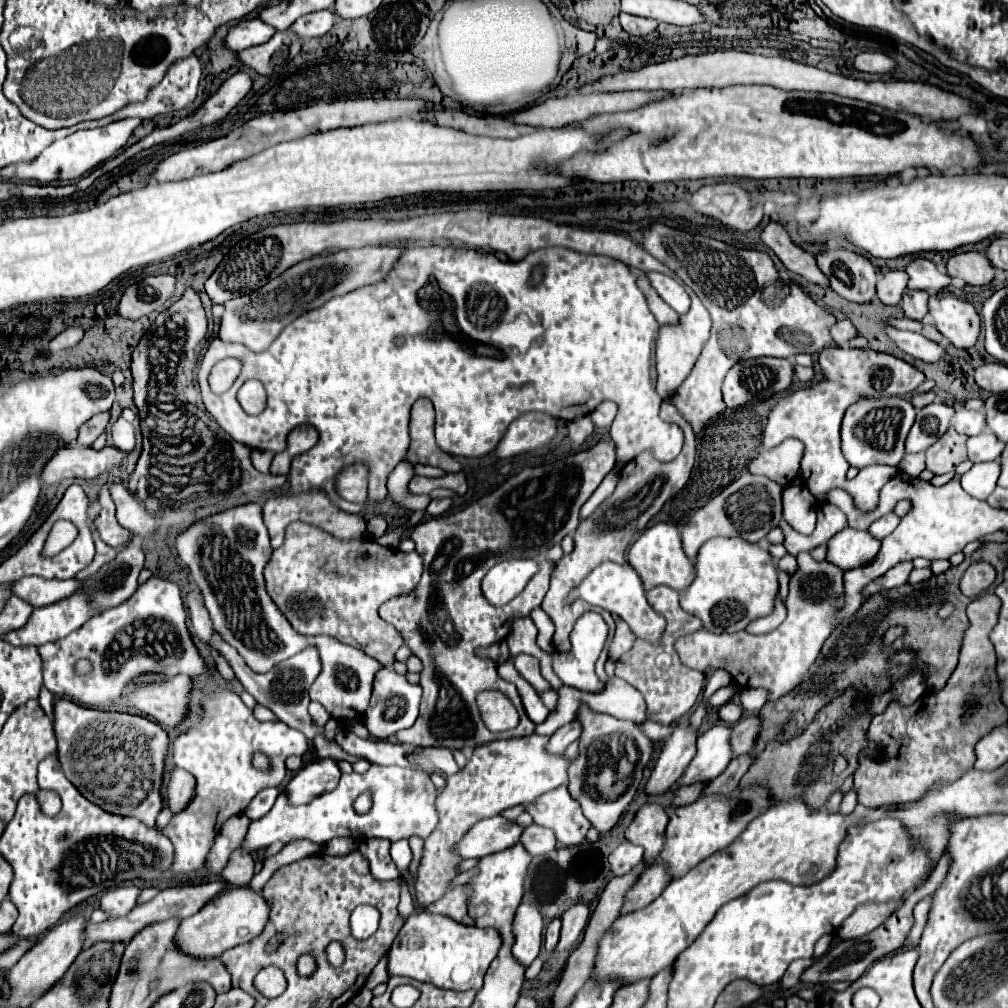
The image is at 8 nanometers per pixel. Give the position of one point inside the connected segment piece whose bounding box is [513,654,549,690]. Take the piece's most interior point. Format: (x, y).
(527, 666)

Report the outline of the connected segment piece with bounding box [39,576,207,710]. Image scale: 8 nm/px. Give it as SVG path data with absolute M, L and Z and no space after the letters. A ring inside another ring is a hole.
M151 576L127 602L93 616L65 638L39 646L45 688L55 698L69 698L85 708L101 710L107 708L111 700L121 694L125 684L139 674L151 672L169 678L177 674L203 674L207 668L191 642L185 616L179 586ZM79 658L89 658L93 662L91 676L75 676L73 664Z

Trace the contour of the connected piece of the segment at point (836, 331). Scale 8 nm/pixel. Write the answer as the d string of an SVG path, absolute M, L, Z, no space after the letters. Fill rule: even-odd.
M847 318L839 320L839 322L831 328L831 338L835 340L837 346L847 346L849 340L855 338L855 336L857 336L857 330L855 330L855 326L853 326Z

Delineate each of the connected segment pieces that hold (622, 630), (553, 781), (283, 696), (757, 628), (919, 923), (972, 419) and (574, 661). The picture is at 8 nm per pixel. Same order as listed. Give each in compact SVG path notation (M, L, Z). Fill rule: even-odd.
M615 618L615 622L617 622L617 630L615 630L615 638L613 638L611 648L609 648L609 658L613 662L617 662L623 656L623 652L629 652L637 640L637 636L631 632L627 622L623 622L619 618Z
M523 736L513 740L497 740L493 744L485 744L473 750L467 766L461 768L457 774L447 778L445 790L437 796L437 810L439 810L439 824L425 840L423 860L419 866L417 876L417 902L427 906L439 900L447 884L455 878L455 866L459 858L451 852L453 844L461 840L461 836L479 820L491 818L505 808L535 802L543 792L555 790L567 784L567 768L571 764L565 754L549 754L547 752L549 736Z
M217 632L213 634L211 646L217 648L217 650L227 658L227 662L231 664L231 668L233 668L237 680L243 684L243 688L245 688L259 704L267 706L281 722L285 722L287 726L291 726L291 728L303 732L303 734L307 736L307 740L313 740L317 734L325 736L325 734L323 734L323 726L317 726L317 724L313 722L313 718L309 716L309 712L307 712L309 686L315 682L315 678L319 676L319 668L321 668L321 664L319 664L319 654L315 652L315 648L305 648L303 652L299 652L299 654L295 654L295 656L283 660L275 670L265 672L265 674L257 674L257 672L253 672L253 670L243 662L243 658L237 654L235 648L231 648L229 644L225 644L225 642L219 638Z
M777 596L775 600L775 608L769 616L765 618L759 618L759 620L753 620L749 626L747 626L747 632L753 632L753 634L765 634L765 632L771 632L775 630L787 616L787 608L785 608L785 602L781 600L781 596Z
M929 896L929 898L923 898L921 902L917 902L917 904L915 904L915 908L913 908L915 926L913 926L913 930L911 930L911 934L909 934L909 938L907 938L907 944L905 944L905 946L915 946L915 944L919 942L921 932L923 932L923 928L925 928L925 924L927 924L929 910L931 910L931 896Z
M959 410L959 412L953 416L951 426L953 426L959 434L965 434L965 436L977 436L977 434L981 434L981 432L987 430L985 416L983 416L981 412L975 412L975 410Z
M585 612L576 621L571 632L571 650L567 654L553 654L553 670L563 684L579 688L579 690L587 690L587 692L595 692L599 688L603 690L603 682L597 680L597 674L595 674L595 660L599 658L607 642L607 634L609 634L609 628L605 620L601 618L601 614L597 612Z

